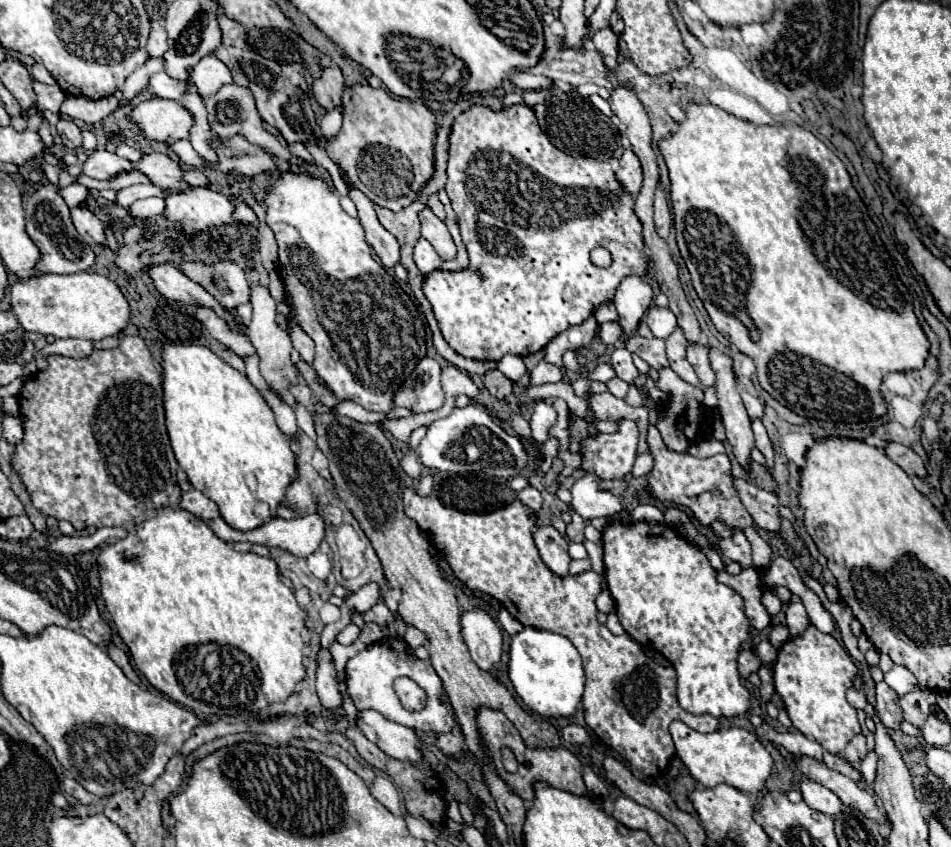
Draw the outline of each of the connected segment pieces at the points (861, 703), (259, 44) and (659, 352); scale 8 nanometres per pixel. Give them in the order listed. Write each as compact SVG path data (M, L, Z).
M851 688L851 690L847 692L847 702L849 702L853 708L865 708L865 706L869 704L869 700L867 700L867 692L865 692L863 688L859 688L859 690Z
M251 28L247 32L247 44L251 50L261 54L267 60L275 60L281 64L301 64L303 68L311 68L311 76L321 76L319 54L313 46L309 46L299 34L295 32L279 32L279 30L261 30Z
M633 334L625 342L625 346L631 354L641 356L655 370L669 366L669 360L667 360L667 354L665 354L665 340L661 340L661 338L643 338L639 334Z

